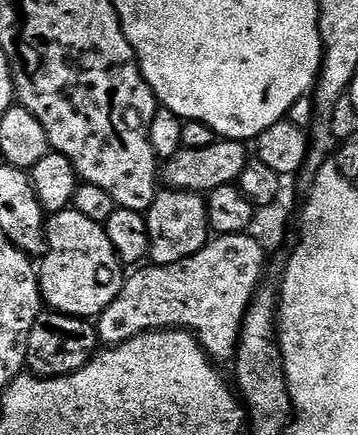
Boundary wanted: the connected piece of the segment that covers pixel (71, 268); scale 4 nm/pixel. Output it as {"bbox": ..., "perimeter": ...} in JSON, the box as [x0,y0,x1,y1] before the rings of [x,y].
{"bbox":[41,207,124,318],"perimeter":[[[72,207],[47,220],[46,252],[41,261],[42,300],[55,313],[97,318],[122,290],[124,266],[118,260],[105,228],[92,223],[92,219],[80,215],[80,211]]]}

